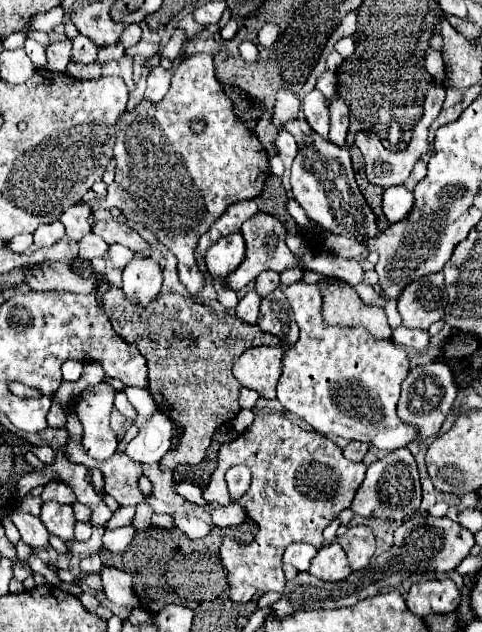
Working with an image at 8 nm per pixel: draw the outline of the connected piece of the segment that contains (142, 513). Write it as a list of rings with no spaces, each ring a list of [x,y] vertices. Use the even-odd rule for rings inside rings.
[[[142,502],[136,506],[134,518],[132,520],[132,526],[136,530],[144,530],[151,526],[151,518],[154,514],[154,510],[146,502]]]

